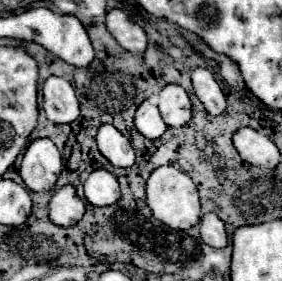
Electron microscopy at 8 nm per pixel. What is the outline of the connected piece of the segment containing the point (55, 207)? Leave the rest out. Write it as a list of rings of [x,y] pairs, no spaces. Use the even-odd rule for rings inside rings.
[[[62,186],[50,200],[50,220],[58,226],[74,226],[84,216],[84,202],[76,196],[74,186]]]

